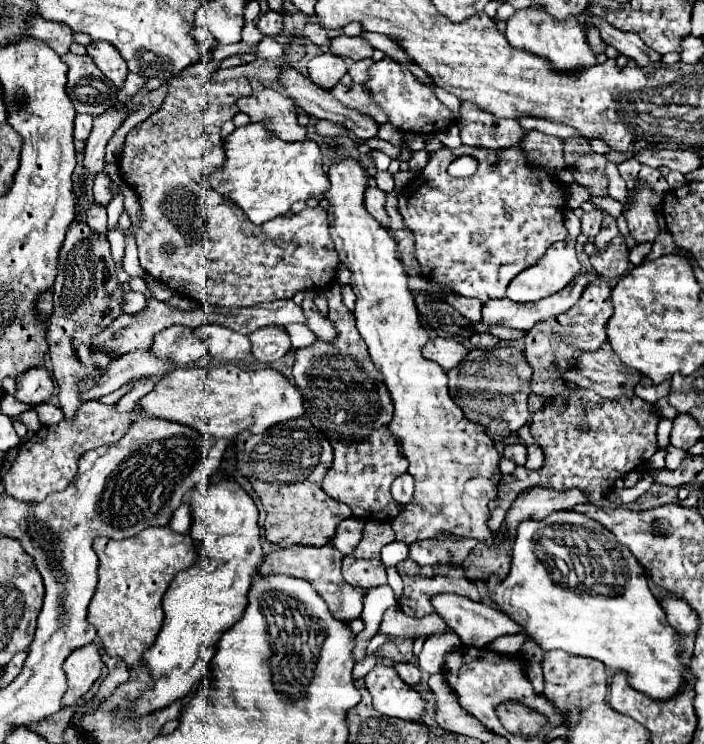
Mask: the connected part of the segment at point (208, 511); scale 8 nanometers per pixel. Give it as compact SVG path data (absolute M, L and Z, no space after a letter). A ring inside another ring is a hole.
M220 478L210 484L206 492L192 488L188 492L188 504L192 508L192 526L188 534L194 541L202 542L202 566L178 572L164 594L164 626L154 646L144 652L144 662L152 678L156 678L156 686L138 700L134 708L138 716L166 708L174 700L184 698L192 686L204 678L218 640L242 618L248 604L248 590L264 558L256 524L258 508L236 480Z

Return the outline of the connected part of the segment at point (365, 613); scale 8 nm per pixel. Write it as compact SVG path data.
M380 586L368 590L362 611L362 620L366 626L356 636L354 650L352 650L356 662L366 658L366 648L368 648L370 640L378 634L384 612L394 604L397 604L397 600L390 586Z

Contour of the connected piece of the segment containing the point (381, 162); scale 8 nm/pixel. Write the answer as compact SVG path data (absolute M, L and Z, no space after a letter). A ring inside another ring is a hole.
M370 147L368 153L362 153L371 155L375 162L375 168L377 171L387 171L391 162L391 158L378 150L372 150Z

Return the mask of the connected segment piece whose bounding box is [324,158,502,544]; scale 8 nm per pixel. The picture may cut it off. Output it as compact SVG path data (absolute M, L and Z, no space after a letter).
M340 158L336 160L330 170L330 188L324 192L324 198L328 200L328 216L330 216L330 236L336 244L336 252L340 260L348 266L352 272L352 290L356 294L356 328L360 336L364 338L370 358L374 366L378 366L378 372L384 378L384 384L390 392L390 398L394 402L394 418L390 422L390 432L398 436L402 442L402 452L406 454L410 466L408 472L414 476L414 498L408 502L400 514L390 522L390 526L396 532L396 540L412 544L424 538L432 538L436 532L454 532L464 538L476 538L484 544L492 544L492 532L486 526L488 520L488 502L496 498L498 484L500 484L500 454L494 448L492 438L484 432L482 426L474 424L464 416L464 412L454 404L454 400L448 394L448 380L446 372L436 364L422 356L422 346L438 336L438 330L424 328L420 322L418 310L414 306L412 292L408 290L408 276L404 272L402 260L398 260L396 252L396 240L388 234L380 222L366 212L364 206L364 192L368 188L370 176L354 158Z

